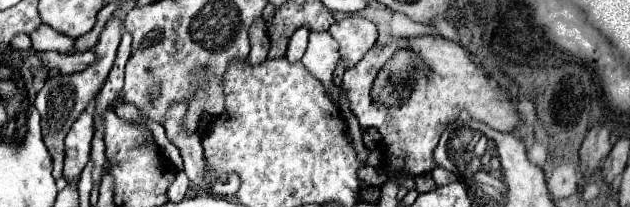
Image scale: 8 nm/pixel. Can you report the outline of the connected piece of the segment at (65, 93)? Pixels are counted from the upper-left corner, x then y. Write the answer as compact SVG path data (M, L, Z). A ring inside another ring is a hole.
M111 17L107 21L107 25L103 27L101 31L101 37L99 37L99 43L95 45L95 53L99 55L99 59L95 61L95 65L91 65L89 69L81 71L81 73L49 73L43 81L43 87L41 91L37 93L37 99L35 99L35 107L41 115L41 129L43 129L43 141L53 157L53 177L59 179L61 177L61 169L63 169L63 141L65 141L65 135L69 133L71 125L77 121L77 117L89 107L89 103L97 97L97 93L101 91L111 67L113 67L113 61L115 61L115 55L117 55L117 47L119 47L119 41L121 41L121 21Z

